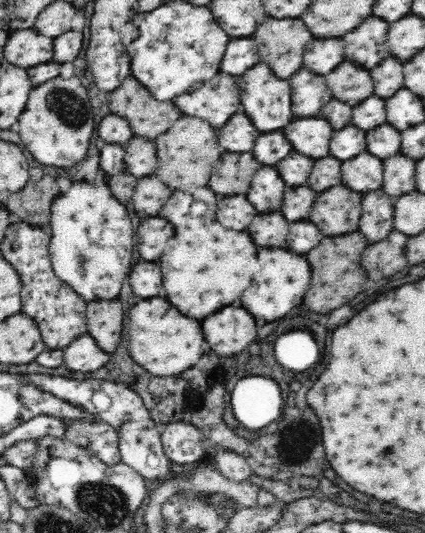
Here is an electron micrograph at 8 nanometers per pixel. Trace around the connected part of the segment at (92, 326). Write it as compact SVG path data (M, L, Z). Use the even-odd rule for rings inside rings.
M99 300L87 303L86 330L103 351L115 352L121 342L123 326L123 302Z

